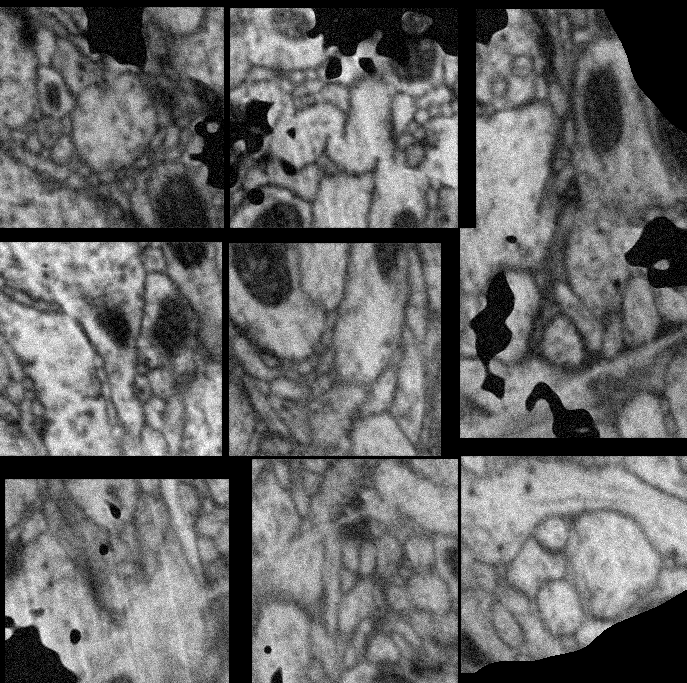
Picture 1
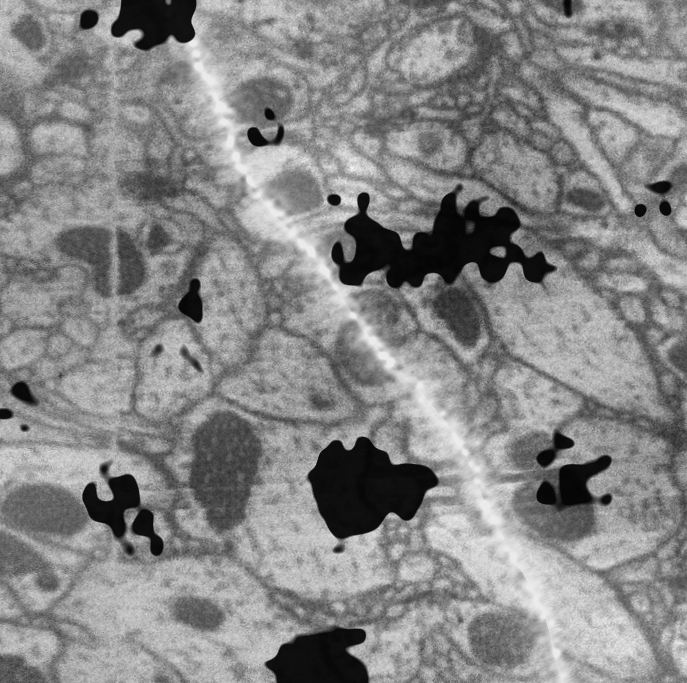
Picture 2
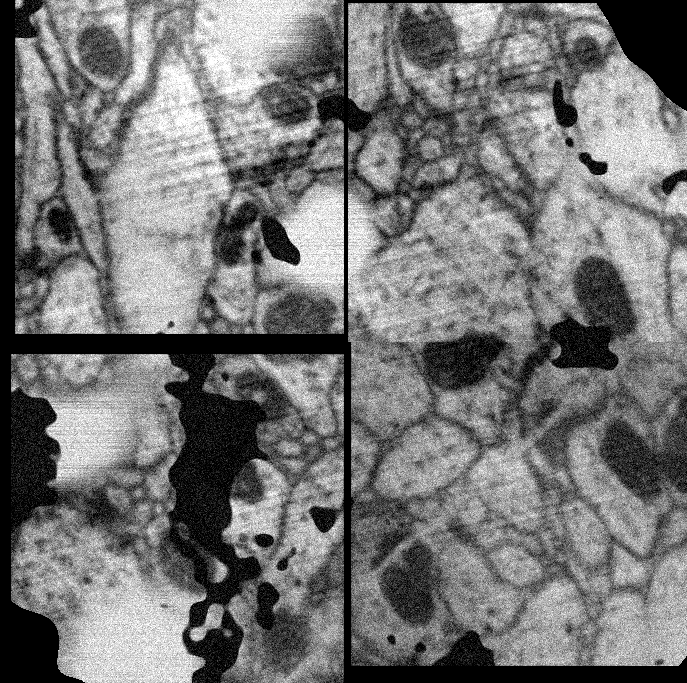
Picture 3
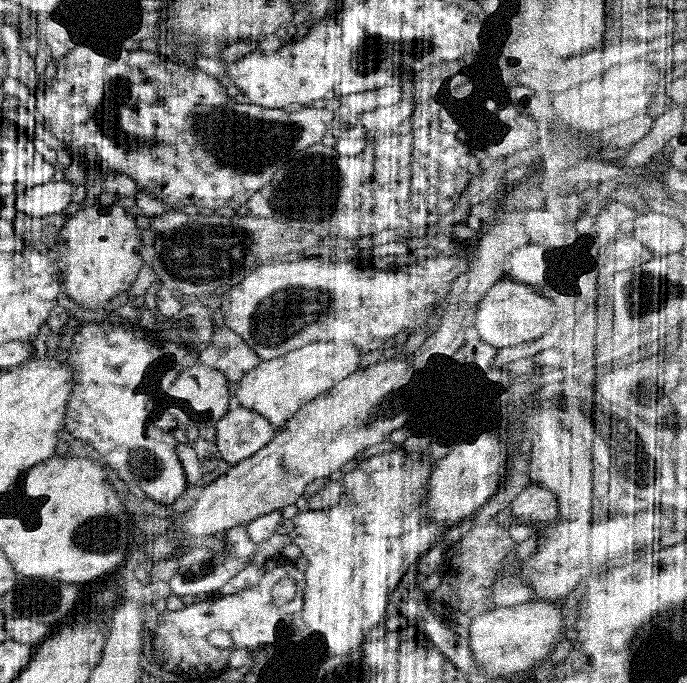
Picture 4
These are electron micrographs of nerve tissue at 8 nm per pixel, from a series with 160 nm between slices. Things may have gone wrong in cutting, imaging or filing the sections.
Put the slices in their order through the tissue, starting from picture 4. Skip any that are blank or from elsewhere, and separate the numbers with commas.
4, 1, 2, 3

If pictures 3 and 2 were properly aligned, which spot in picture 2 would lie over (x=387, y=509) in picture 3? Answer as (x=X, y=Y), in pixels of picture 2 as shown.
(x=153, y=289)

